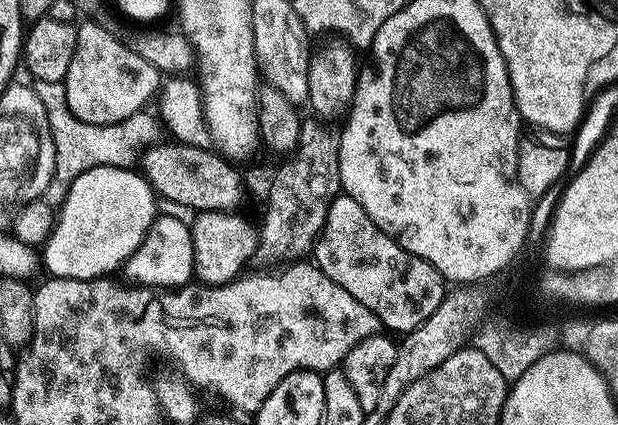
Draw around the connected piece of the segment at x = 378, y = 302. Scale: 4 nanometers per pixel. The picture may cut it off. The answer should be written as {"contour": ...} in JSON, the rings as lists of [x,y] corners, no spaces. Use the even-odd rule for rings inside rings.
{"contour":[[[343,193],[337,195],[330,205],[330,213],[326,213],[324,227],[314,244],[314,262],[334,285],[342,285],[354,301],[362,301],[392,333],[407,333],[422,325],[446,294],[446,281],[434,265],[402,249],[402,245],[378,229],[354,197]]]}

